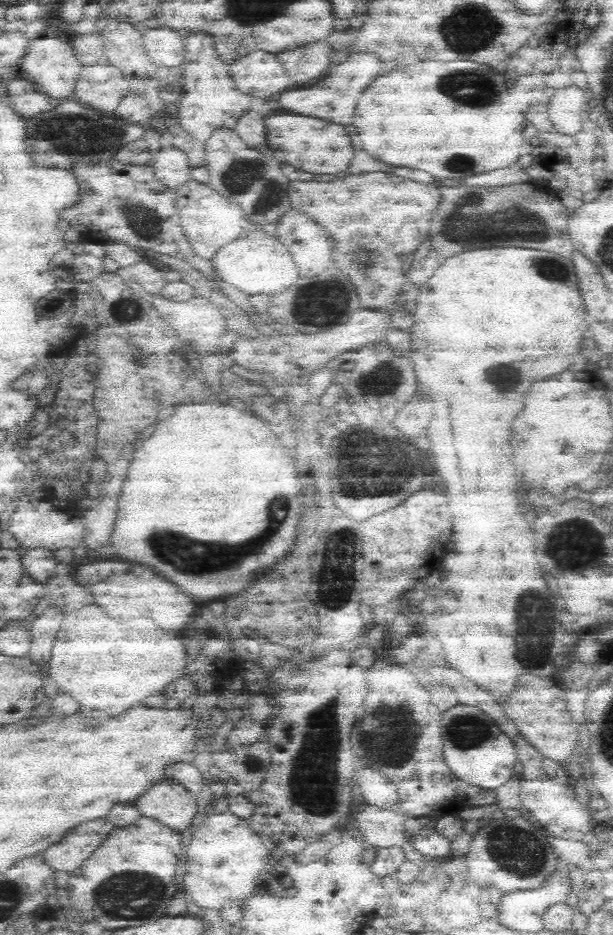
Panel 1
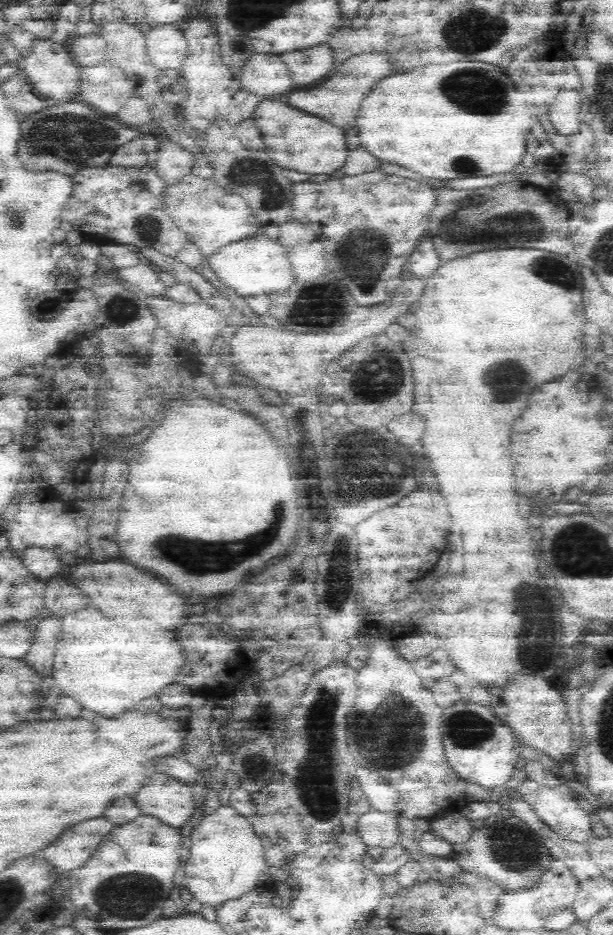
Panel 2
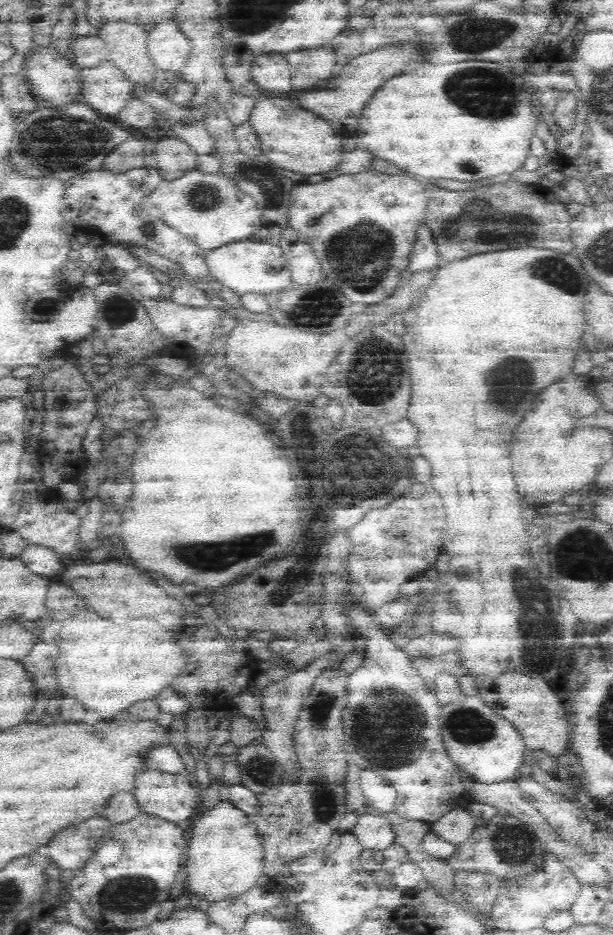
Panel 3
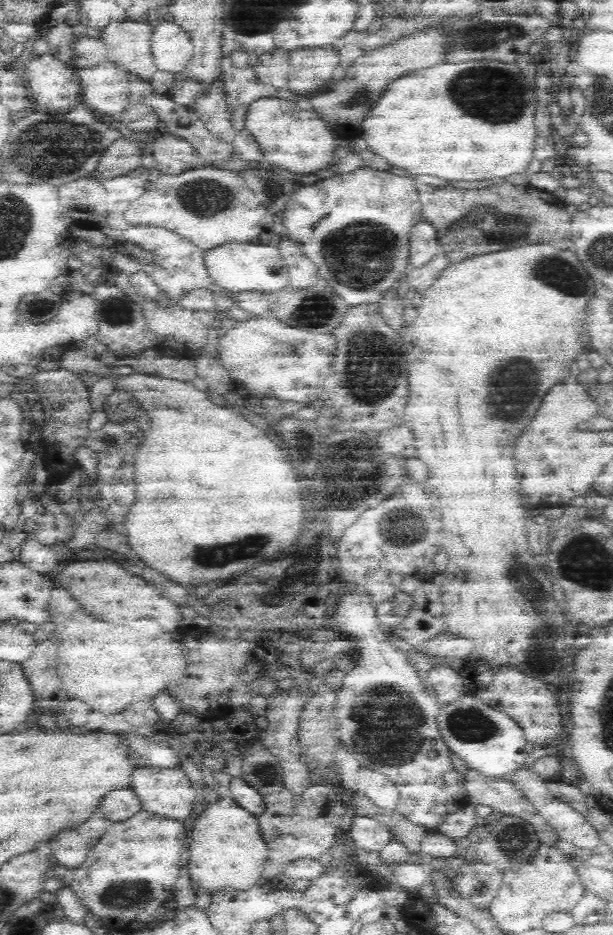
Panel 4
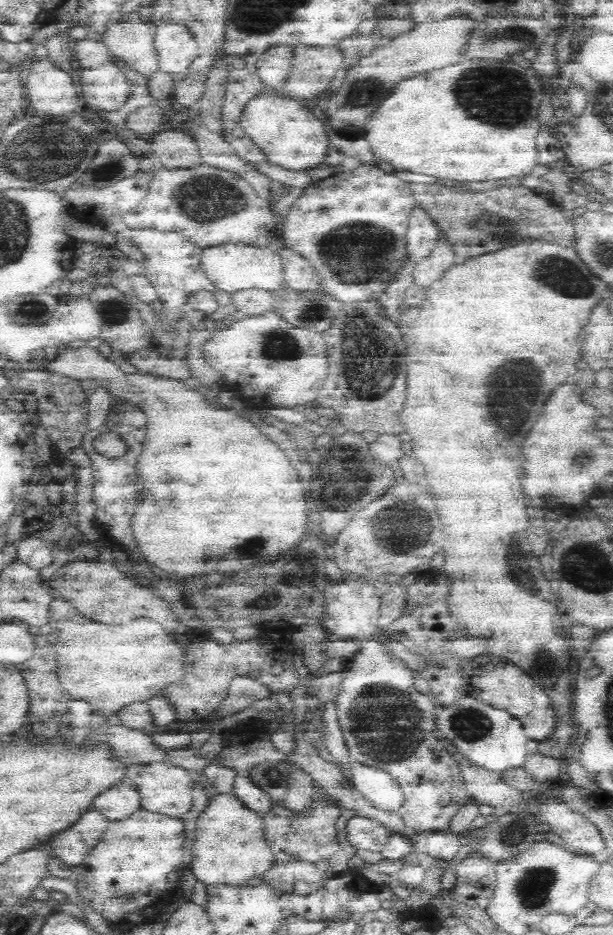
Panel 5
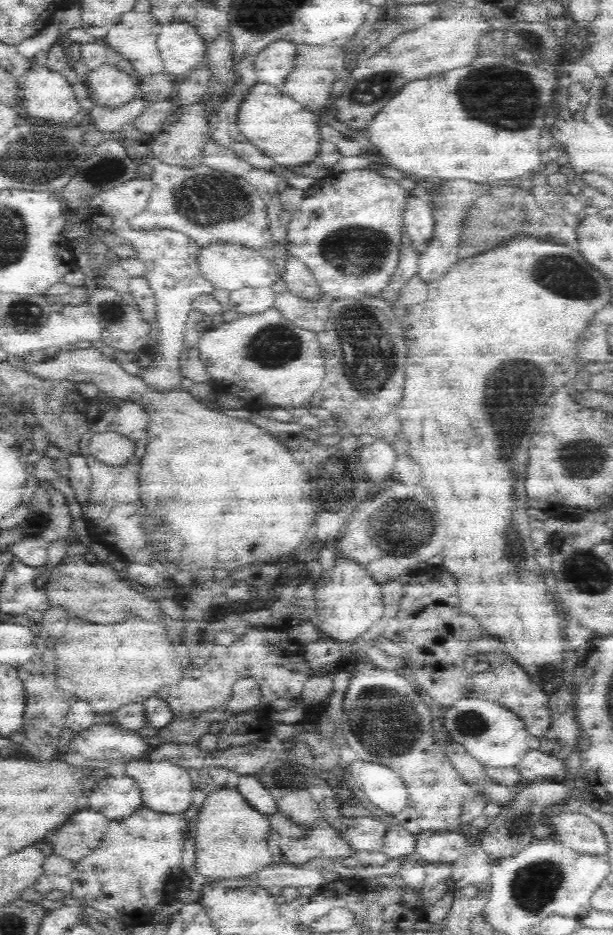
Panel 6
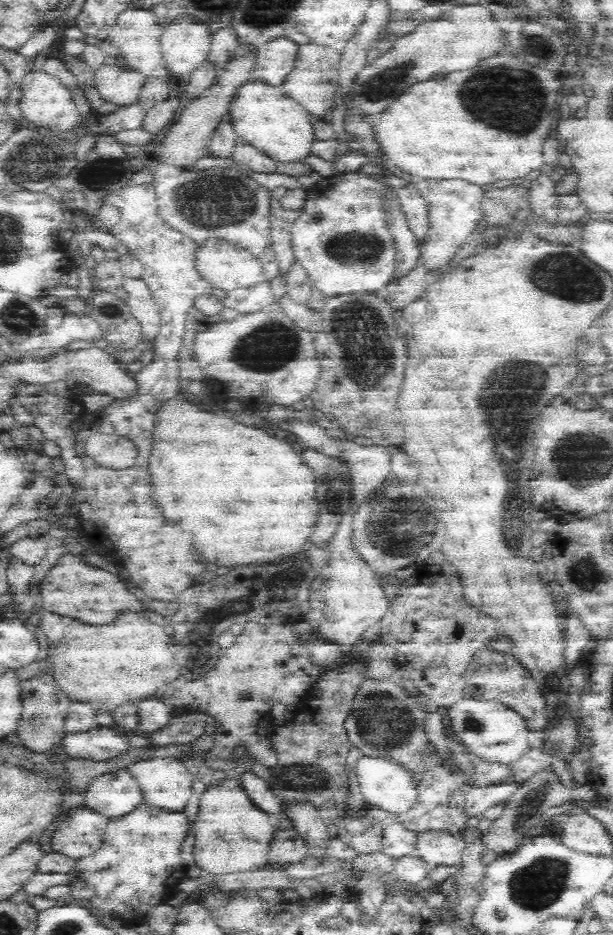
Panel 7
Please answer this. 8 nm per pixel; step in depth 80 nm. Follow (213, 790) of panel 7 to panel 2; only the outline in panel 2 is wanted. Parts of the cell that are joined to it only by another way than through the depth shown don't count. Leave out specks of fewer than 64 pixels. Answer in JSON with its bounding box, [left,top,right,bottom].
[180,803,270,913]

